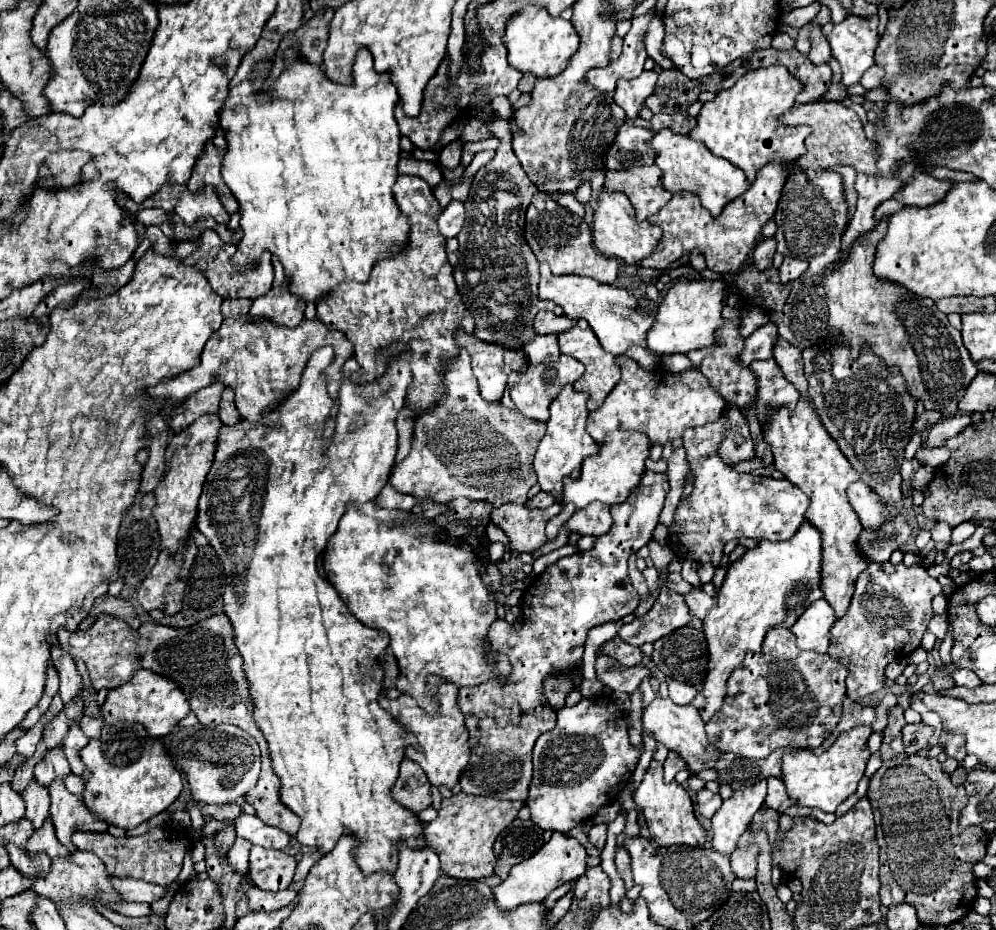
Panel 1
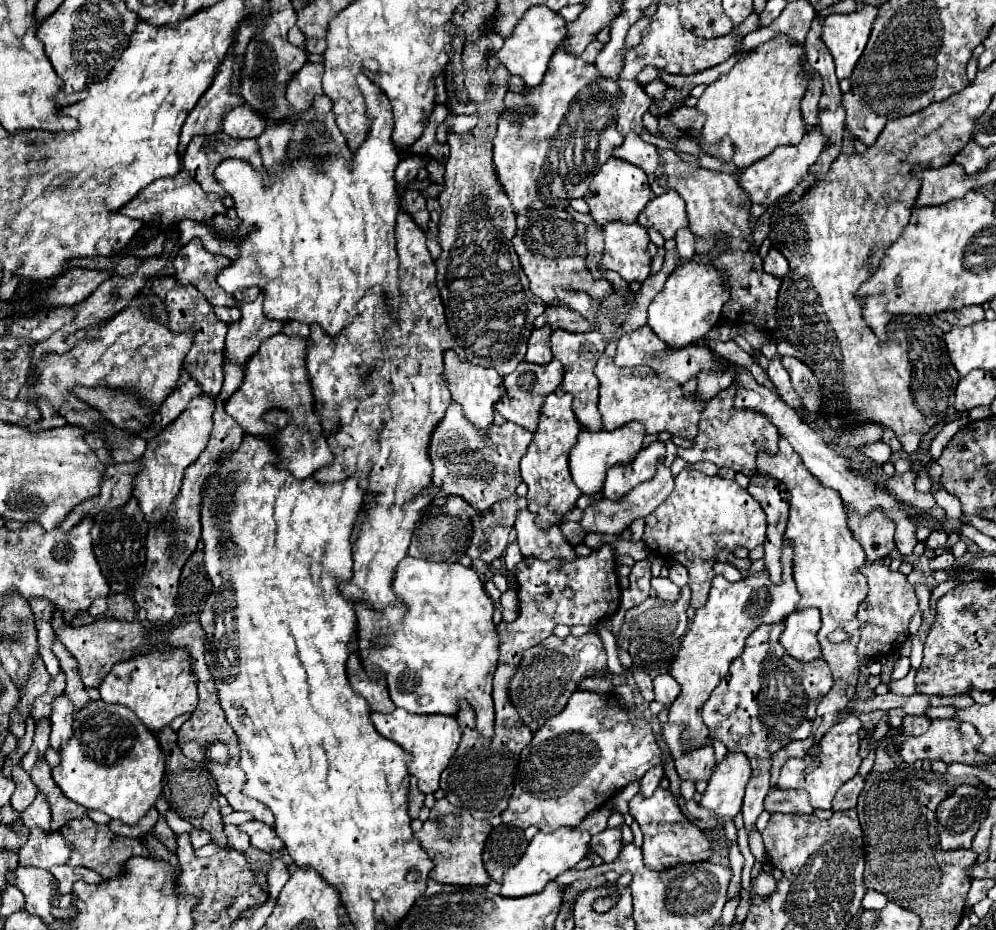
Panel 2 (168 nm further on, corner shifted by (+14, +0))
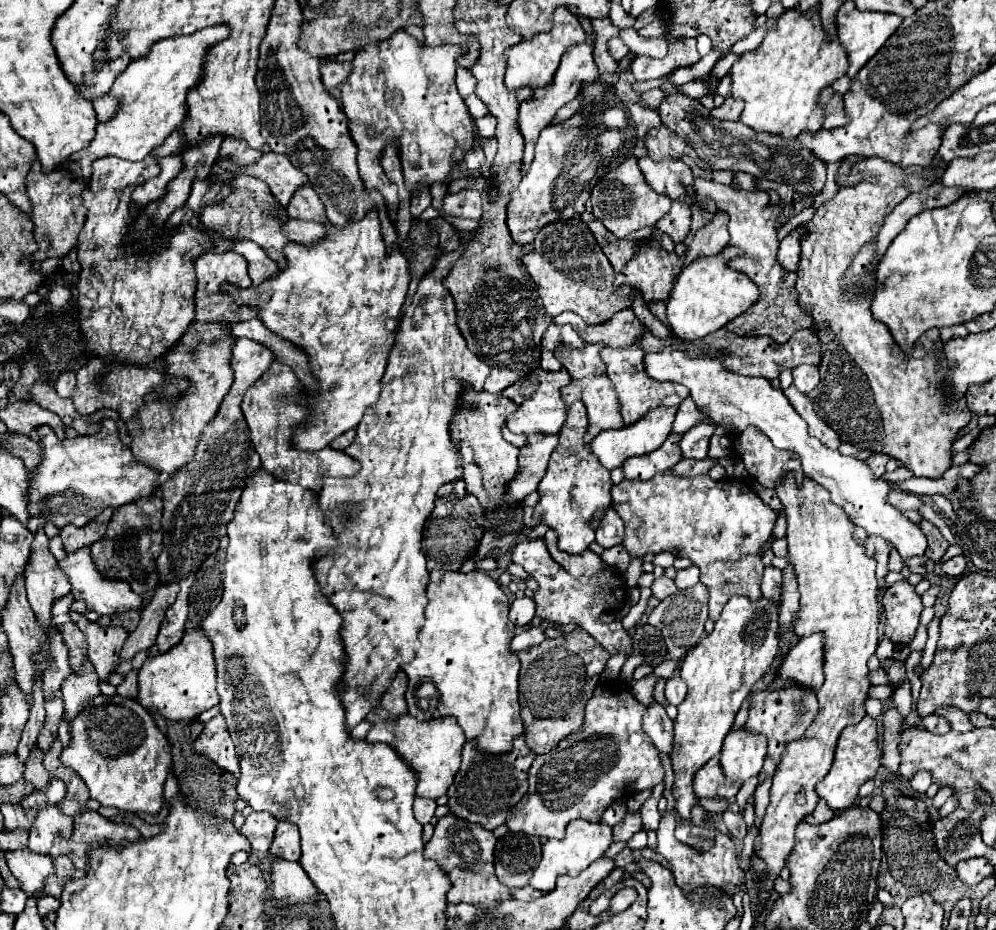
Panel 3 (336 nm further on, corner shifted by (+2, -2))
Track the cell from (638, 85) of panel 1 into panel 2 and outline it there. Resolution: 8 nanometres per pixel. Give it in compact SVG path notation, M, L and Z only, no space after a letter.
M620 78L618 86L620 86L620 96L616 102L618 132L622 136L628 132L640 134L644 128L642 116L648 112L652 98L644 92L644 88L636 80L622 80Z

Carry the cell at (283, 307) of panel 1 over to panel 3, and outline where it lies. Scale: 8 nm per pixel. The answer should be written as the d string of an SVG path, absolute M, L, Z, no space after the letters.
M246 338L236 340L232 350L234 384L230 392L224 396L216 416L204 426L192 462L178 468L172 478L162 484L164 548L160 552L160 558L156 560L156 566L160 572L160 584L176 582L180 584L180 594L176 602L166 610L166 620L162 622L156 640L160 654L164 654L168 648L176 646L182 640L184 624L188 618L188 594L194 582L194 574L200 564L218 550L218 542L226 534L226 524L234 518L234 508L246 482L260 468L260 458L250 442L248 426L240 404L246 390L268 370L270 360L274 360L274 354L258 342Z

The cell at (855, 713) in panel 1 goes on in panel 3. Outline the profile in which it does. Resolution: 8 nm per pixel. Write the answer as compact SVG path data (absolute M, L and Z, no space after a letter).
M946 708L946 710L940 710L940 712L936 712L936 714L940 714L940 716L948 718L948 722L950 722L952 730L956 730L956 732L970 732L970 730L974 728L974 726L972 726L972 722L970 722L970 718L968 718L964 712L960 712L960 710Z

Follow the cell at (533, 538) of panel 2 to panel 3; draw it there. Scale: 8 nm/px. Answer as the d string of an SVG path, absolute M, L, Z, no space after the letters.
M556 530L546 532L546 542L548 542L548 552L552 558L572 576L598 576L604 570L604 562L600 556L596 556L592 550L586 550L584 554L564 554L558 550L558 534Z

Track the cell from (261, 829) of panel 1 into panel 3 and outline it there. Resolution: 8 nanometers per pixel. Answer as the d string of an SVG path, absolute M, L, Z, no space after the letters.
M280 822L276 828L276 838L270 846L272 856L280 856L286 860L298 860L300 858L300 832L298 826L292 822Z

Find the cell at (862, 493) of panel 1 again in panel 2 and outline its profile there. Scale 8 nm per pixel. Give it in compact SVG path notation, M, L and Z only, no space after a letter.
M846 508L846 514L848 526L866 552L866 562L878 562L892 552L896 524L884 514L884 510L874 508L870 514L858 514L852 508Z

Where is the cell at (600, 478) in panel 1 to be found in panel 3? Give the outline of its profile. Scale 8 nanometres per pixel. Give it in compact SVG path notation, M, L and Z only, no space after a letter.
M658 406L654 410L648 410L648 414L644 414L644 418L640 418L640 422L634 422L632 426L624 426L620 430L604 430L598 434L596 440L592 440L590 448L592 452L600 458L602 466L612 470L624 464L624 460L632 458L632 456L644 456L652 450L656 450L672 432L672 422L676 416L678 408L666 408L666 406Z

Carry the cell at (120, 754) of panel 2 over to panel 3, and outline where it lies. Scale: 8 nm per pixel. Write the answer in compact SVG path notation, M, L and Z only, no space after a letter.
M98 694L72 720L70 736L70 744L60 758L64 766L74 768L82 776L90 798L124 812L158 814L162 810L162 788L172 768L170 742L142 704L118 694Z

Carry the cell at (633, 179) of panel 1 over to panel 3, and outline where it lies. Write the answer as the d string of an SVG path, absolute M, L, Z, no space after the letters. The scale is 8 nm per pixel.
M634 156L626 158L620 166L604 174L604 178L594 186L590 202L592 202L592 214L620 240L644 226L654 226L662 216L668 214L672 206L672 200L666 194L656 194L644 182L644 176L640 174L638 168L638 158Z

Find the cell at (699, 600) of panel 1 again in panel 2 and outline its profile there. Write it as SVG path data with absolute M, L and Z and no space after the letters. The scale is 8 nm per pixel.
M652 578L652 588L656 590L658 598L676 602L680 596L680 588L670 578Z

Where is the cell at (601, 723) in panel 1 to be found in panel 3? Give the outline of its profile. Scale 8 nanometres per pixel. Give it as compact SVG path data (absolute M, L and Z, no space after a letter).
M616 680L616 682L600 682L600 686L596 688L596 694L594 694L594 696L588 700L588 704L586 704L586 720L584 720L582 728L576 730L576 732L570 736L570 738L572 738L572 746L568 746L568 748L556 746L556 750L552 750L552 754L542 754L542 756L536 756L536 758L534 758L534 762L532 762L532 766L530 766L530 770L528 770L528 792L526 792L524 798L510 810L510 814L508 814L508 818L506 818L506 826L510 828L510 832L522 832L522 834L538 836L538 838L544 836L544 838L556 838L556 840L560 840L560 838L564 838L564 830L566 830L566 826L568 826L570 820L582 818L582 820L588 820L588 822L600 822L602 812L604 812L614 800L626 798L626 796L634 794L634 792L640 792L640 790L650 790L650 788L654 788L656 784L660 784L662 778L664 778L664 768L662 768L662 764L660 764L660 756L658 756L660 752L654 748L654 744L652 744L652 740L648 738L648 734L642 730L642 716L644 716L644 712L646 712L646 706L640 704L640 702L632 696L630 686L628 686L626 682L622 682L622 680Z

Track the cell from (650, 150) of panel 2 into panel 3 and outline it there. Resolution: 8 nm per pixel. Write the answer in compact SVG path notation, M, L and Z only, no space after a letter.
M640 158L638 166L648 182L648 186L654 192L666 194L672 200L682 200L690 204L690 196L686 192L688 186L692 186L694 178L690 168L676 158L664 158L660 162L654 162L652 158Z

